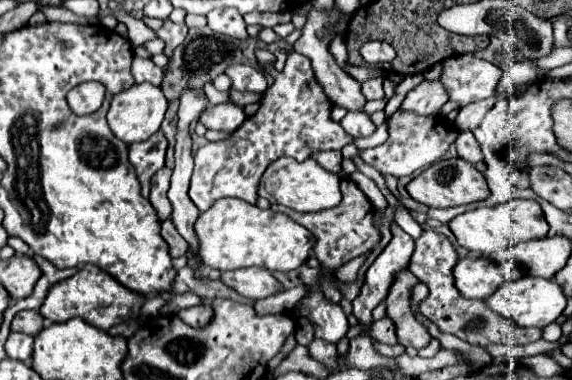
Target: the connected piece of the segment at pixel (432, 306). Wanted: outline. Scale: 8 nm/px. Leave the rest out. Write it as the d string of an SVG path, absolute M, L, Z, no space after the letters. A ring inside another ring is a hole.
M425 230L417 240L415 240L415 252L411 256L409 270L429 286L429 296L421 302L419 310L425 318L429 318L441 332L459 336L461 340L485 348L487 344L529 344L537 342L541 338L539 328L521 328L515 326L515 322L509 322L505 318L499 318L499 314L491 312L489 306L483 300L467 300L463 298L455 284L453 284L453 266L457 264L457 252L451 246L447 236L435 232L435 230Z

